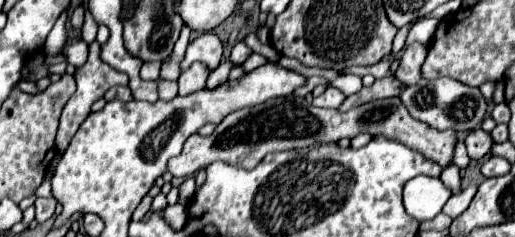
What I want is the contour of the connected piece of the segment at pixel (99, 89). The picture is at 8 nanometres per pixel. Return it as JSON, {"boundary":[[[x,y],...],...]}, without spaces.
{"boundary":[[[93,42],[93,44],[89,46],[89,58],[87,58],[87,62],[85,62],[83,66],[77,68],[77,72],[73,74],[73,78],[77,80],[77,90],[75,90],[75,94],[69,98],[69,102],[65,104],[63,114],[61,114],[61,122],[59,122],[59,130],[57,130],[57,148],[59,148],[59,152],[63,152],[63,150],[67,148],[67,144],[69,144],[71,138],[73,138],[73,134],[77,132],[79,124],[83,124],[83,120],[89,116],[93,102],[97,102],[99,98],[103,98],[103,94],[105,94],[111,86],[117,86],[117,84],[127,86],[127,82],[129,82],[129,78],[127,78],[123,72],[113,70],[109,64],[105,64],[105,62],[99,58],[99,44],[97,44],[97,42]]]}

